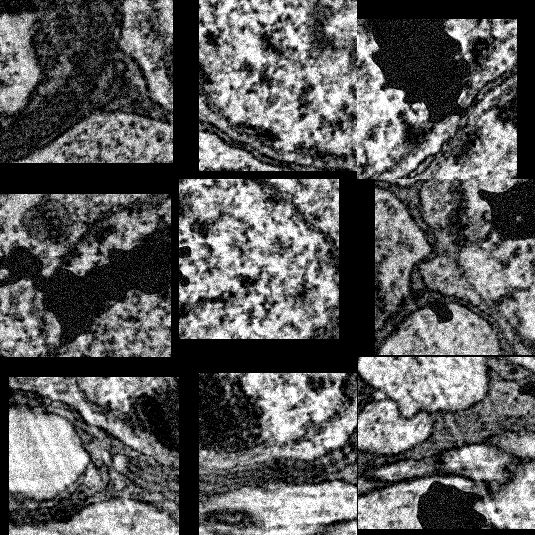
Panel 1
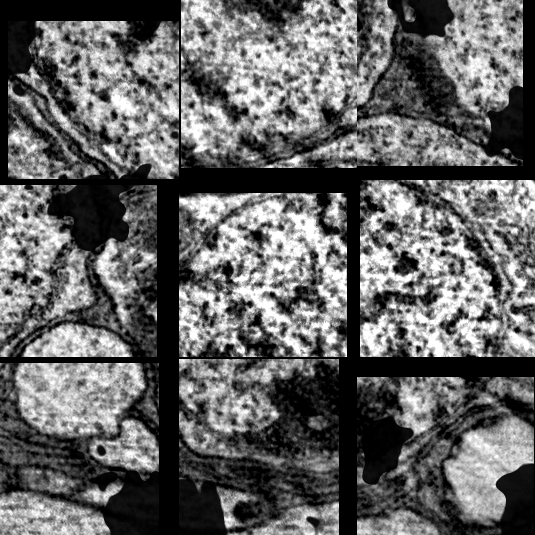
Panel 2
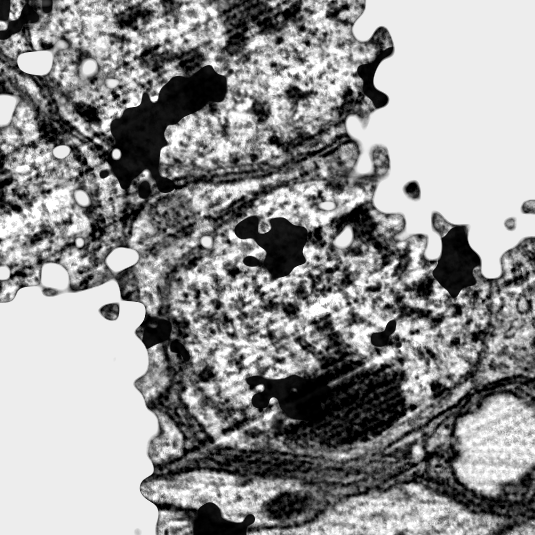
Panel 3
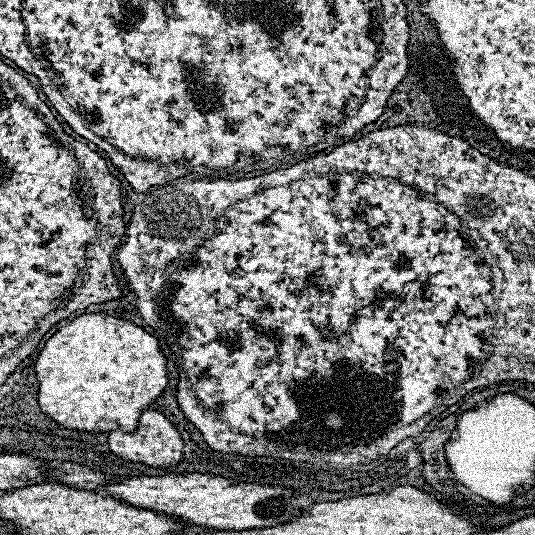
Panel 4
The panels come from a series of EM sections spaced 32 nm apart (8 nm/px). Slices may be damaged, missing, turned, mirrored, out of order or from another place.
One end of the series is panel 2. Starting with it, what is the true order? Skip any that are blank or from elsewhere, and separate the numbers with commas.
2, 4, 3, 1

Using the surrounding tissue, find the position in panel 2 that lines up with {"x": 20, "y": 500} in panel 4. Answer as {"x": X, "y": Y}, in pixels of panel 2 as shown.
{"x": 1, "y": 505}

